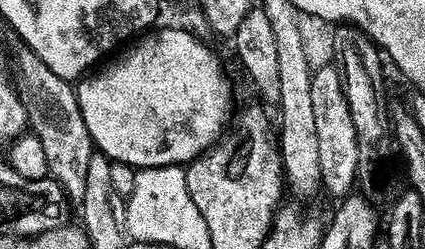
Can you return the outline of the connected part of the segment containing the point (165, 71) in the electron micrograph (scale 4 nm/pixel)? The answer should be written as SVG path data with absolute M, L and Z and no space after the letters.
M164 27L155 31L145 34L136 43L138 45L98 75L85 76L75 88L78 106L95 148L113 162L131 165L135 169L185 166L222 136L232 117L230 85L222 78L213 53L204 45L206 43L186 27Z

